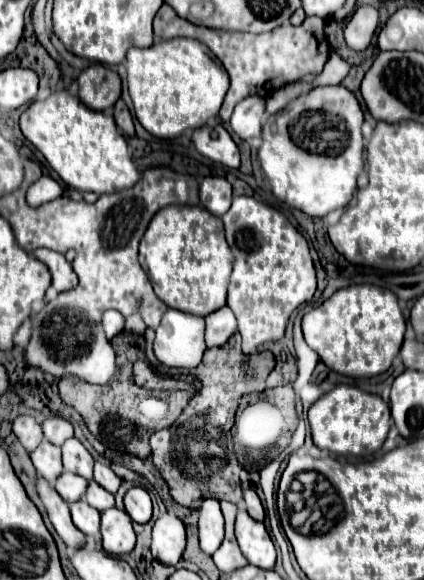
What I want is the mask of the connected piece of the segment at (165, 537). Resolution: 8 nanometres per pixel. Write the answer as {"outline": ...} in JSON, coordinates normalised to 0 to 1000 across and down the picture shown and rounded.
{"outline":[[[406,886],[373,890],[358,914],[358,959],[382,972],[420,972],[439,945],[434,900]]]}

